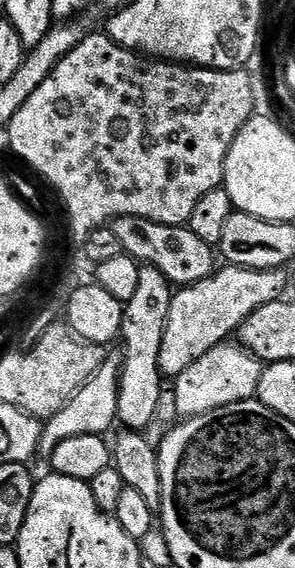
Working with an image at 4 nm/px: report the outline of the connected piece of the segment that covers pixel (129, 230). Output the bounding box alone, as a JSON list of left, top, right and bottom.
[110,216,218,286]

